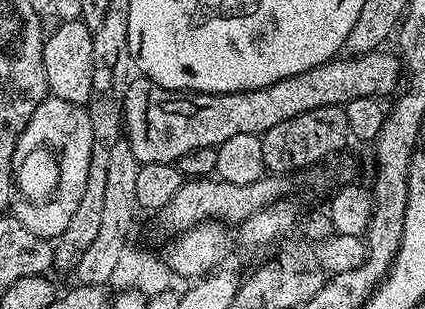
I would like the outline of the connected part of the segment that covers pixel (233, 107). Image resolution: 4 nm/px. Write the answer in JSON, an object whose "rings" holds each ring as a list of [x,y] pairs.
{"rings":[[[383,49],[375,50],[372,54],[362,54],[359,56],[337,56],[330,62],[323,62],[320,66],[310,68],[306,72],[298,72],[298,76],[286,76],[286,80],[278,80],[274,84],[270,84],[266,88],[254,88],[246,92],[230,92],[229,94],[197,94],[187,90],[167,90],[158,84],[154,84],[149,78],[143,76],[133,77],[126,88],[126,100],[124,101],[124,133],[128,146],[132,150],[132,155],[140,161],[146,162],[175,162],[182,156],[186,156],[186,152],[194,152],[194,148],[210,148],[218,147],[226,140],[230,140],[230,136],[246,136],[247,134],[263,135],[270,128],[274,128],[274,124],[283,124],[285,120],[294,120],[294,116],[298,116],[302,112],[310,112],[314,108],[322,108],[323,106],[345,106],[350,100],[358,100],[359,98],[379,98],[387,99],[389,96],[397,93],[398,87],[402,82],[402,62],[395,53],[384,54]]]}

